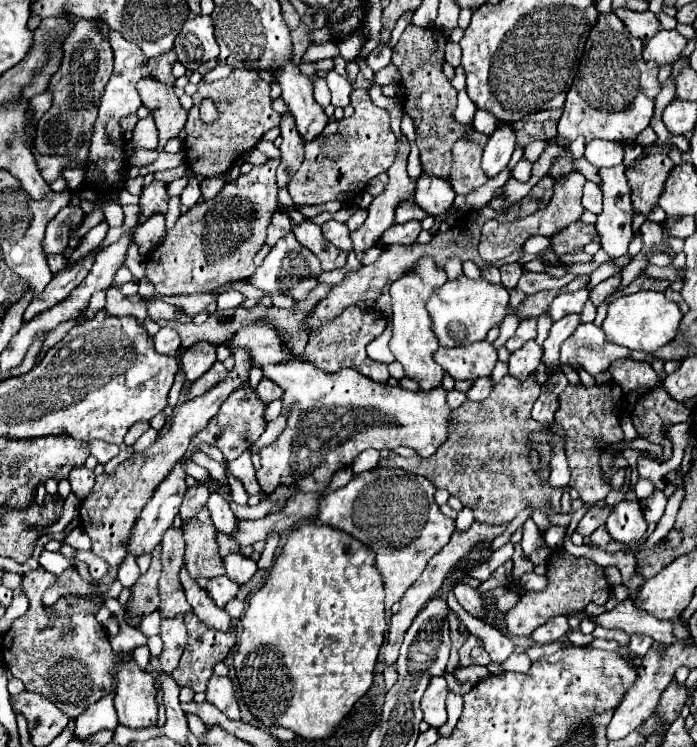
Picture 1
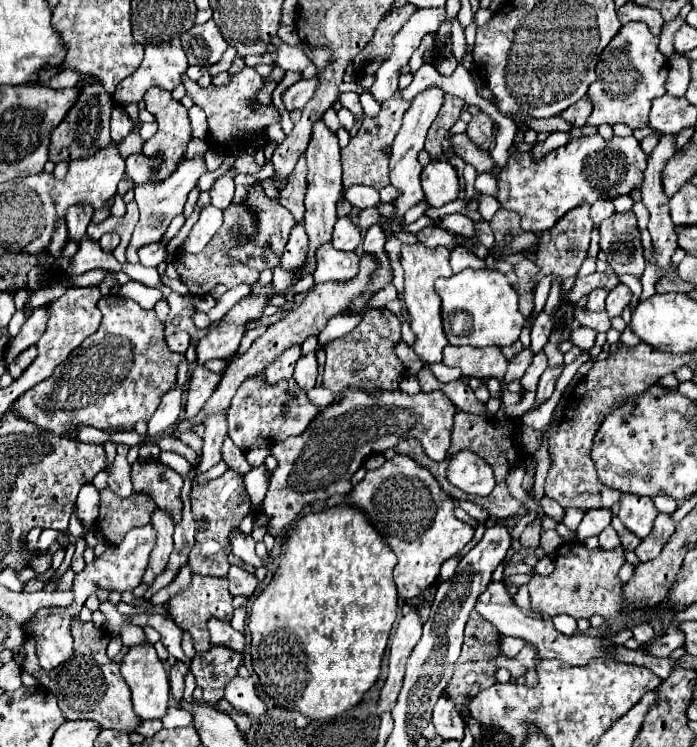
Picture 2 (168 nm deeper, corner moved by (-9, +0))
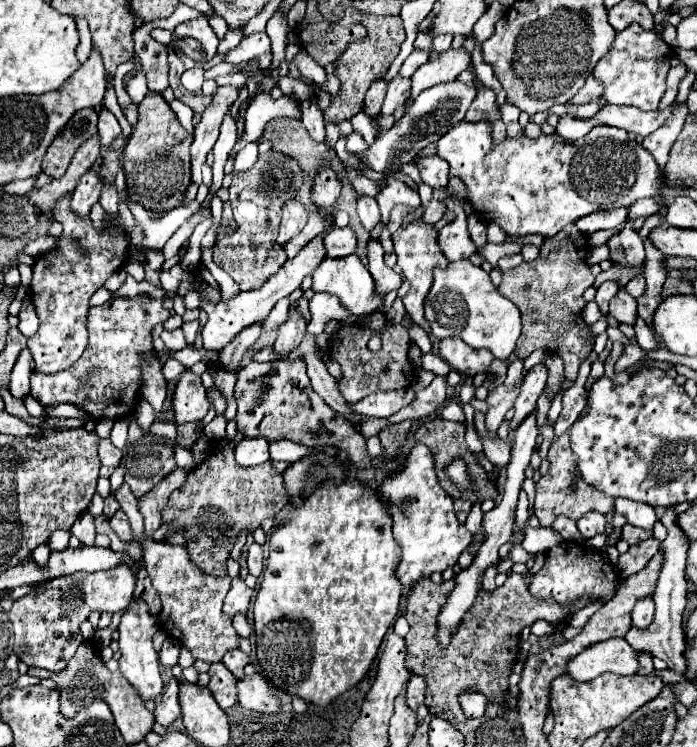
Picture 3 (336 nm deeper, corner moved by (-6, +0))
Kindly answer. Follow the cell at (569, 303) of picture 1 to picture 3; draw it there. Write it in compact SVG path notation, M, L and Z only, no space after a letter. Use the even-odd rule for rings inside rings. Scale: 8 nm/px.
M608 280L608 282L604 282L604 284L598 288L598 292L596 292L596 302L598 302L602 314L608 314L608 302L616 296L618 290L620 290L620 284L618 284L616 280Z

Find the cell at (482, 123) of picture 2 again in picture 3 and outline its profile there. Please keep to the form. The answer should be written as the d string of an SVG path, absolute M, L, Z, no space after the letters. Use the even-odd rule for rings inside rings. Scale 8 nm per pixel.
M482 88L476 96L476 100L472 102L468 114L466 114L468 122L480 122L480 120L492 120L494 126L494 140L504 140L506 136L506 126L498 114L496 108L496 94L490 88Z

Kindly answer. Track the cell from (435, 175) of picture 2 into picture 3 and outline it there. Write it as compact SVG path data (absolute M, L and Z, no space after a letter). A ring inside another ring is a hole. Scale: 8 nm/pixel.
M438 154L432 156L420 156L416 160L416 166L420 170L422 182L426 182L432 188L442 188L448 184L448 162L442 160Z

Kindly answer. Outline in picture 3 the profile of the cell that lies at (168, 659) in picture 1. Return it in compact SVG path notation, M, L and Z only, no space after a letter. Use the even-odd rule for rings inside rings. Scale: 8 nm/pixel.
M176 678L164 688L160 702L156 704L154 710L154 718L158 724L162 724L164 728L168 728L176 718L180 716L180 704L178 704L178 682Z

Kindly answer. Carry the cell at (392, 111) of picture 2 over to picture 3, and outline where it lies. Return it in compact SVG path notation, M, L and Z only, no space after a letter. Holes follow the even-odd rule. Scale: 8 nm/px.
M396 76L388 86L388 94L386 94L386 100L382 106L382 114L394 114L396 106L404 104L410 98L410 86L412 86L410 78Z

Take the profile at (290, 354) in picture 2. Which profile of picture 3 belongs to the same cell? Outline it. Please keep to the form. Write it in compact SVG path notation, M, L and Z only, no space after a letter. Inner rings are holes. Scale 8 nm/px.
M292 310L288 312L288 318L278 328L278 338L274 342L274 350L284 356L294 356L294 348L300 344L300 336L306 330L306 320L300 312Z

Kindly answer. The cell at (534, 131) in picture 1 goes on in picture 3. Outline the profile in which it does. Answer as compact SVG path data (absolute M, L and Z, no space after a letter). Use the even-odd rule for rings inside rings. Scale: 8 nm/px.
M590 76L584 84L584 88L580 88L580 92L572 98L572 104L586 104L586 102L592 102L596 98L600 98L600 94L604 94L604 86L594 78Z

